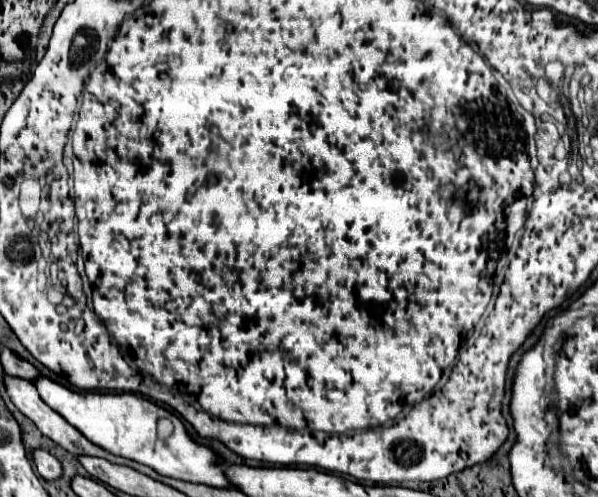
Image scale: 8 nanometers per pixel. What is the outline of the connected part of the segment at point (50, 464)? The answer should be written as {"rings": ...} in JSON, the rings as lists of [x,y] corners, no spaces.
{"rings":[[[35,449],[35,451],[31,453],[31,459],[33,459],[33,463],[35,463],[37,473],[39,473],[43,479],[51,481],[51,479],[57,479],[57,477],[61,475],[61,463],[59,463],[51,453],[47,453],[47,451],[43,451],[43,449]]]}

